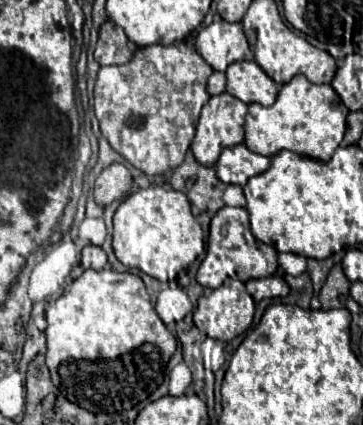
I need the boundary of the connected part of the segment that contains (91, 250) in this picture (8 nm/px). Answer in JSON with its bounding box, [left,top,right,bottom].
[80,244,106,270]

